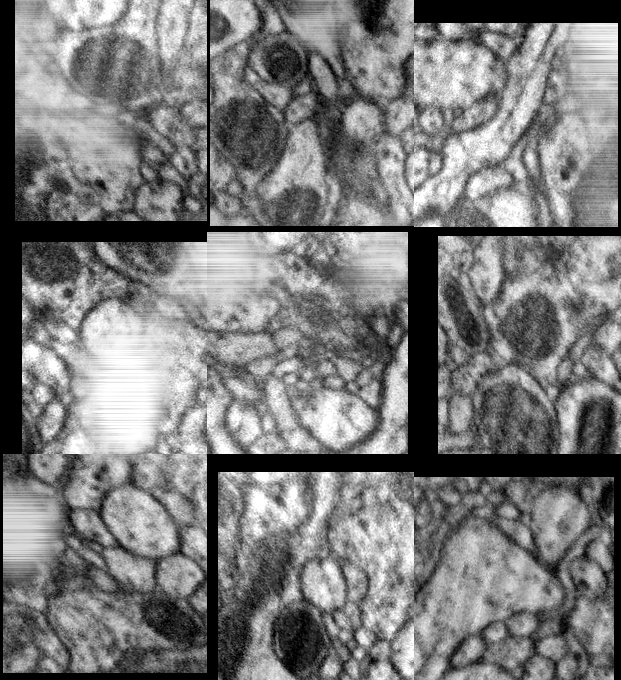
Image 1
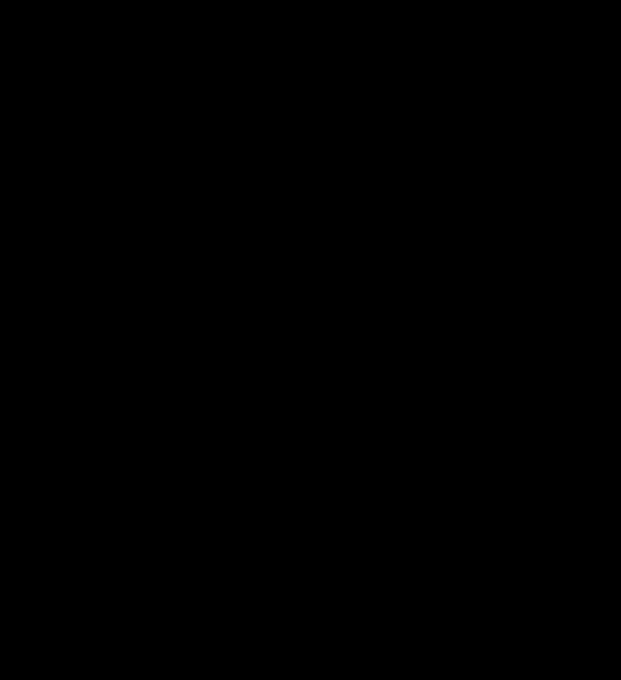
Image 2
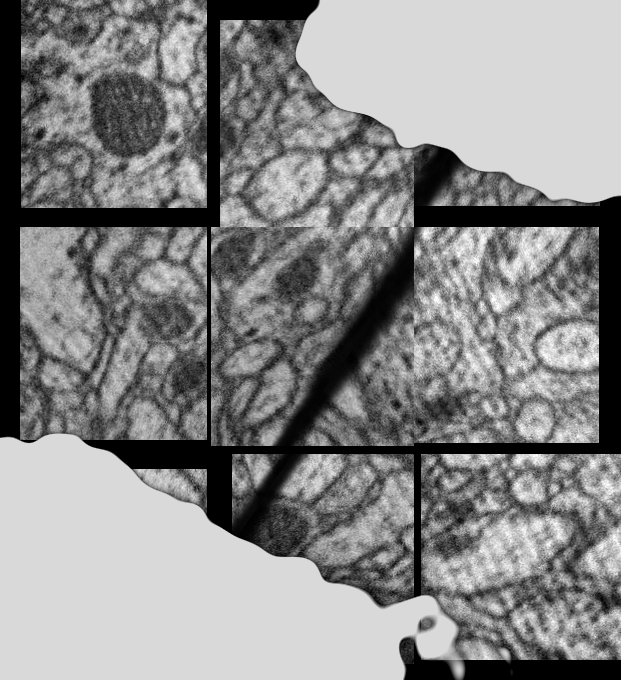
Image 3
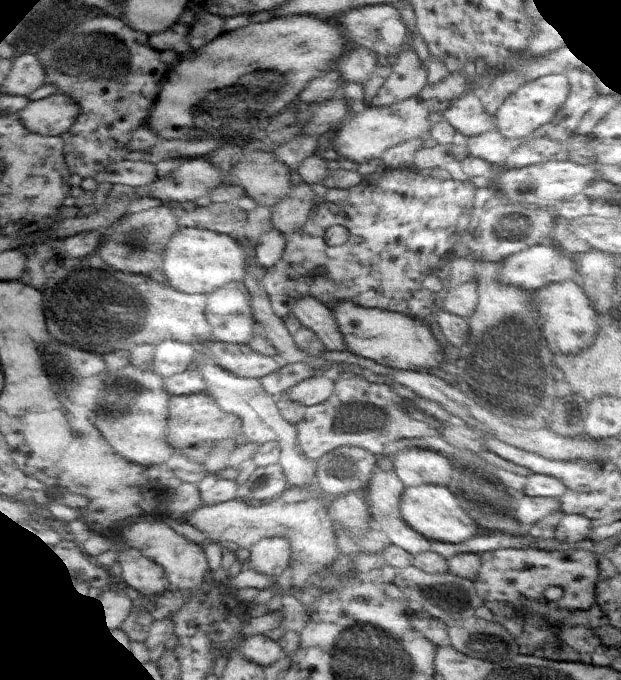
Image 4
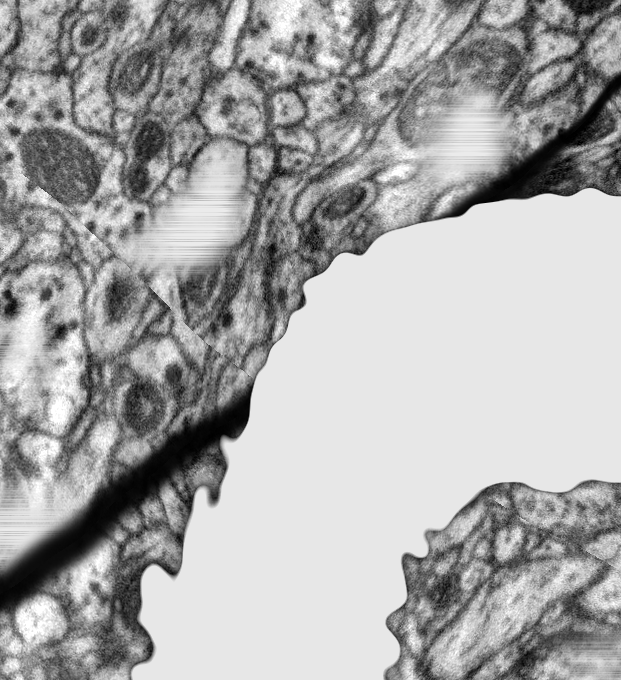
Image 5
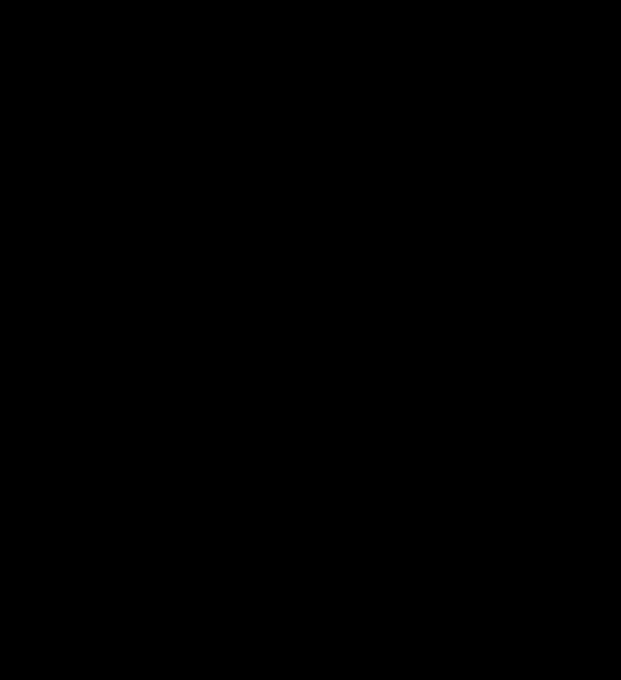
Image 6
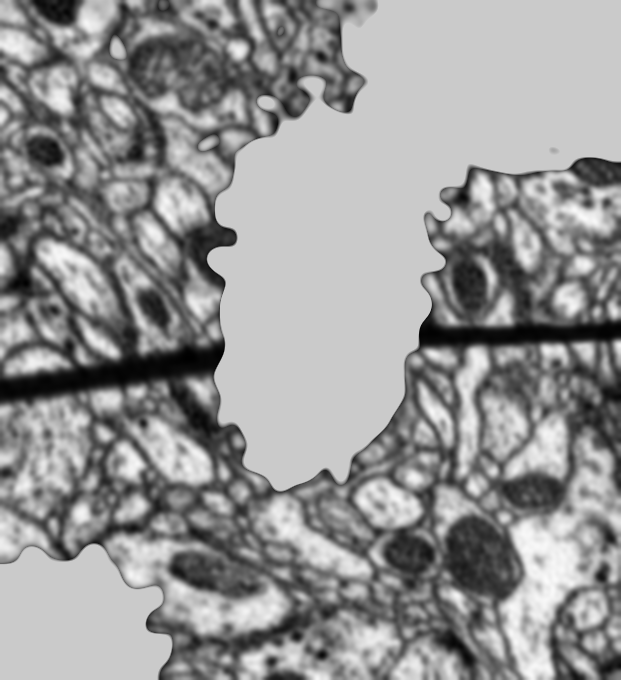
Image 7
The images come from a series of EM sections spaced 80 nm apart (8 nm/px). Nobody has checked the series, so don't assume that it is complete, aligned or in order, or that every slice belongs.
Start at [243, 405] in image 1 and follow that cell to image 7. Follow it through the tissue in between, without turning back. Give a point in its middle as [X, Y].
[133, 509]

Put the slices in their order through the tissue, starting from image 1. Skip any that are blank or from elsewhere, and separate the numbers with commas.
1, 5, 3, 7, 4

